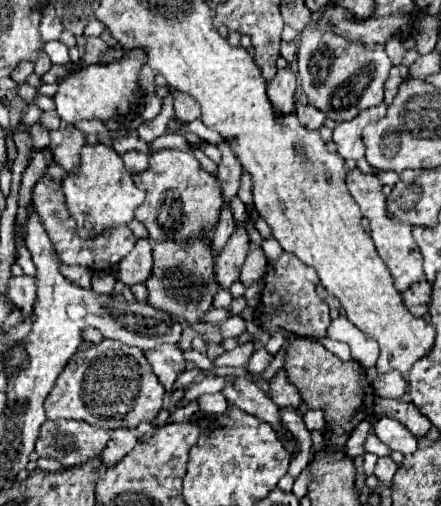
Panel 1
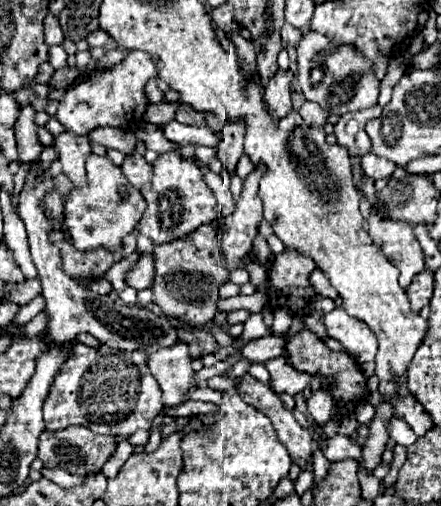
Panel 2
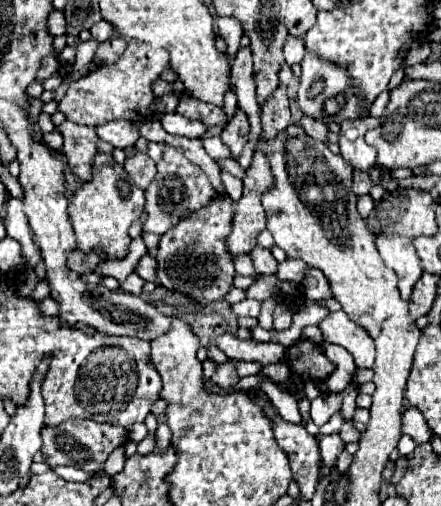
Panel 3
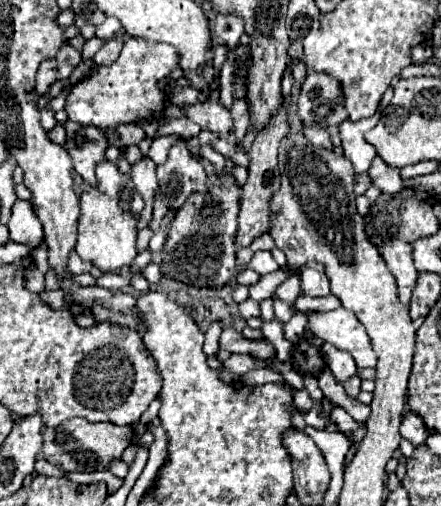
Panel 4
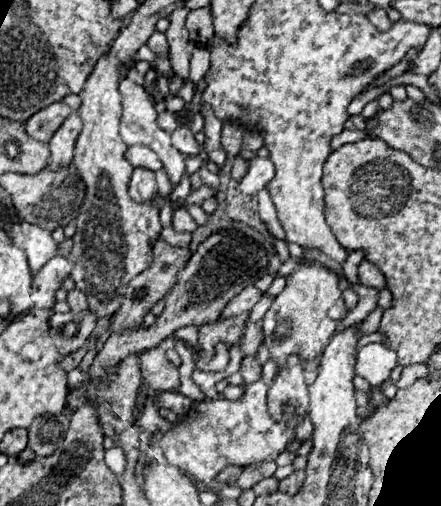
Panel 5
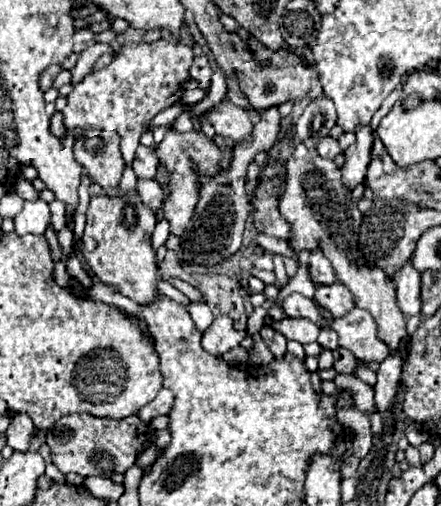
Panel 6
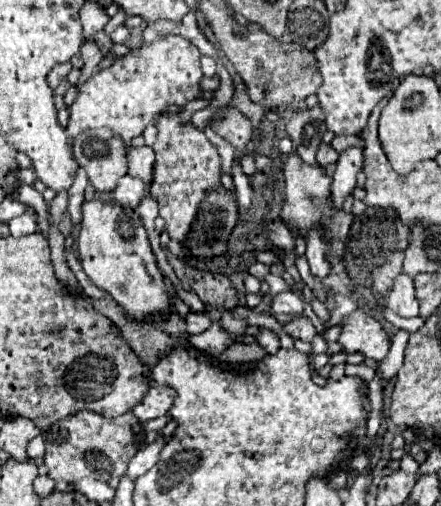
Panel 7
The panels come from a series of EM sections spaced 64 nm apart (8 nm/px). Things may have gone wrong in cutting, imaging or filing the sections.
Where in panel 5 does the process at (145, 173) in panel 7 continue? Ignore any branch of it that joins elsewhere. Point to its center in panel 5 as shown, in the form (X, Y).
(249, 369)

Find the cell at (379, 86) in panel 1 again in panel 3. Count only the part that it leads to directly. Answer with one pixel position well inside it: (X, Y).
(325, 92)

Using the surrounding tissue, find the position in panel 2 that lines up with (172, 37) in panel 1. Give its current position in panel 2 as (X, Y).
(172, 44)

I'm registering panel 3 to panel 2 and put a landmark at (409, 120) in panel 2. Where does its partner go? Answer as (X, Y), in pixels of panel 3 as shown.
(409, 127)

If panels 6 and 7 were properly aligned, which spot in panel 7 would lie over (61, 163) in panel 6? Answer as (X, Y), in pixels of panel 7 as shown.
(56, 165)

